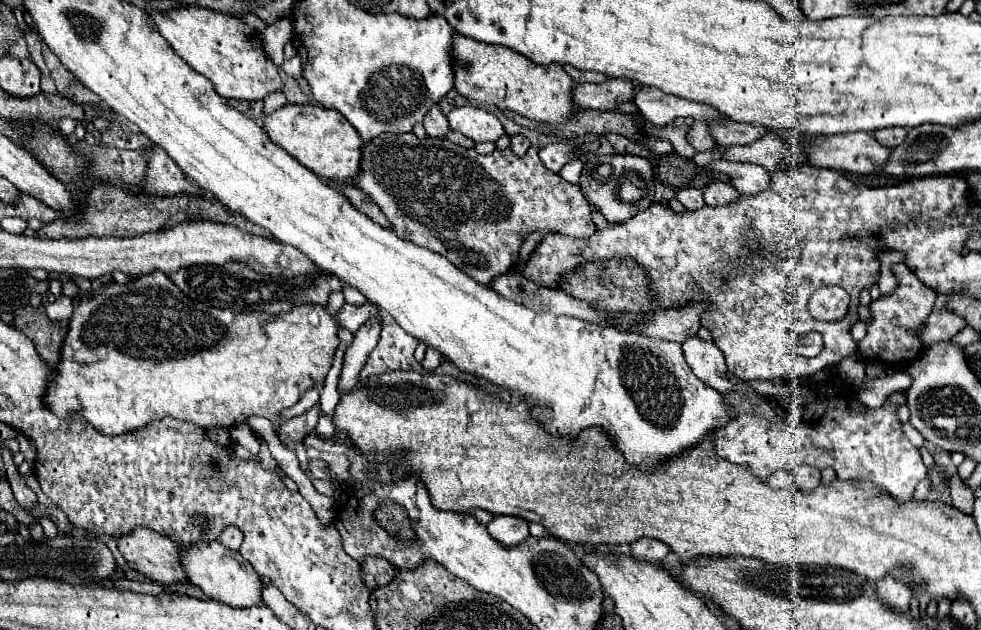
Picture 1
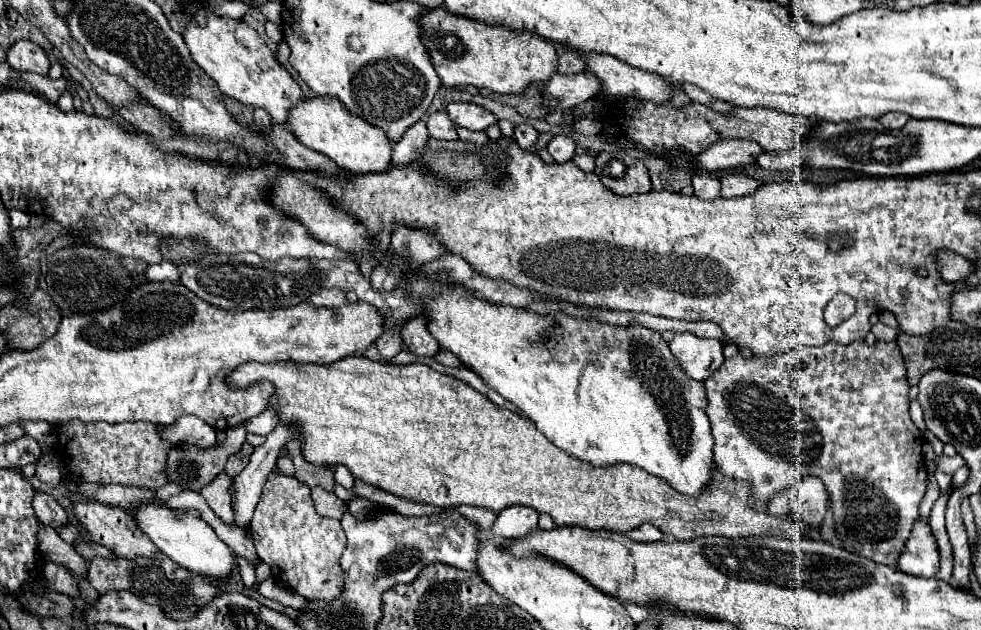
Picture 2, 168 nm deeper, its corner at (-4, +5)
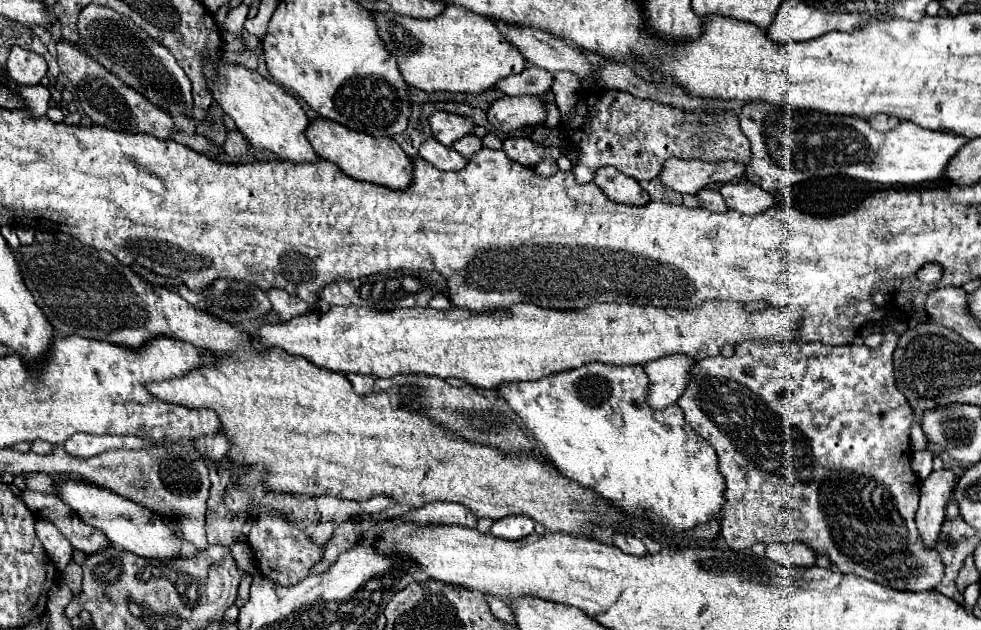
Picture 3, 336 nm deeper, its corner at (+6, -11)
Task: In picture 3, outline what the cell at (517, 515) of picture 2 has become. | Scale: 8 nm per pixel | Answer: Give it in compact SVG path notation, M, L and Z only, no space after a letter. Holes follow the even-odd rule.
M504 516L500 520L494 522L494 526L490 528L490 534L504 538L504 540L518 540L524 538L528 534L534 532L536 522L524 516Z

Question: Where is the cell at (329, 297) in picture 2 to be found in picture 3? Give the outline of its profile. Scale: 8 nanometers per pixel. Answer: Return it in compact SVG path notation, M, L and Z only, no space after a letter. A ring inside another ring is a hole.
M270 288L268 300L270 300L274 312L280 314L284 320L292 320L294 316L308 314L308 310L310 310L310 306L304 300L298 300L280 288Z

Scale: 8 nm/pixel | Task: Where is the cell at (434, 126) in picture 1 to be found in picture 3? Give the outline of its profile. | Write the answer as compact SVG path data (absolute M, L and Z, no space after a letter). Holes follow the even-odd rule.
M428 138L420 146L420 156L438 170L462 170L466 166L466 160L454 148L448 148L434 138Z

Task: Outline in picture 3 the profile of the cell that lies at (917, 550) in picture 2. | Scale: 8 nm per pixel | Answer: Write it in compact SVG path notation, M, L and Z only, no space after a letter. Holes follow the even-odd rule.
M932 470L928 478L922 480L922 496L920 496L920 508L916 514L918 530L928 546L934 546L944 522L946 504L950 500L952 488L956 482L954 470Z

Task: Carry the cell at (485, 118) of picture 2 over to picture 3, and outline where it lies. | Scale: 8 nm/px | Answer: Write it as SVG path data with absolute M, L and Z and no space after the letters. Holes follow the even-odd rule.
M444 110L432 112L428 116L428 122L430 122L432 136L444 146L452 146L456 140L460 140L462 136L474 130L474 122L468 116L458 116Z

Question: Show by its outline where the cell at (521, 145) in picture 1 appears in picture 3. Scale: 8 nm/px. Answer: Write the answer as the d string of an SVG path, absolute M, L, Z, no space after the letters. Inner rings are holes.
M506 138L502 150L506 152L506 156L510 160L520 162L522 166L530 166L530 168L534 168L544 158L556 160L560 156L560 148L540 146L540 144L534 144L532 140L528 140L528 138Z

